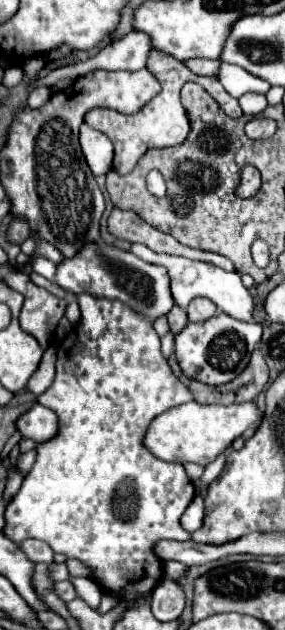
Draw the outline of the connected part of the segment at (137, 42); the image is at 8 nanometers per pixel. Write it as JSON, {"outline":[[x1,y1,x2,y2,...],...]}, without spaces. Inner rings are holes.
{"outline":[[131,31,109,45,105,45,95,57,91,57,85,63,62,67,51,71,47,77,33,84,31,91,41,85,53,86,58,80,85,75,91,69,105,69,105,71,139,71,145,67,149,51,151,51,151,39,145,33]]}

